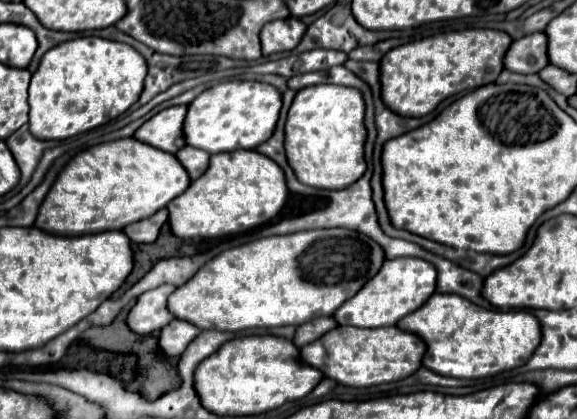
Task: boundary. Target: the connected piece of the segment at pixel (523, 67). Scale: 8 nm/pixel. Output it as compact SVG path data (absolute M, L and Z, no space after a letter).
M543 32L527 34L509 46L503 58L503 66L505 70L517 74L537 74L541 68L549 64L545 48L547 36Z

